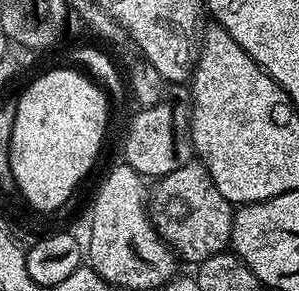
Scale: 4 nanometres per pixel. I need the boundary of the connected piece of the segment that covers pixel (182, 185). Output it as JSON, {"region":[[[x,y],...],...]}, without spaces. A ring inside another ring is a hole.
{"region":[[[180,163],[171,173],[158,177],[150,185],[147,197],[147,215],[164,242],[180,261],[188,260],[198,266],[213,254],[228,251],[233,230],[235,208],[217,190],[205,165]]]}

